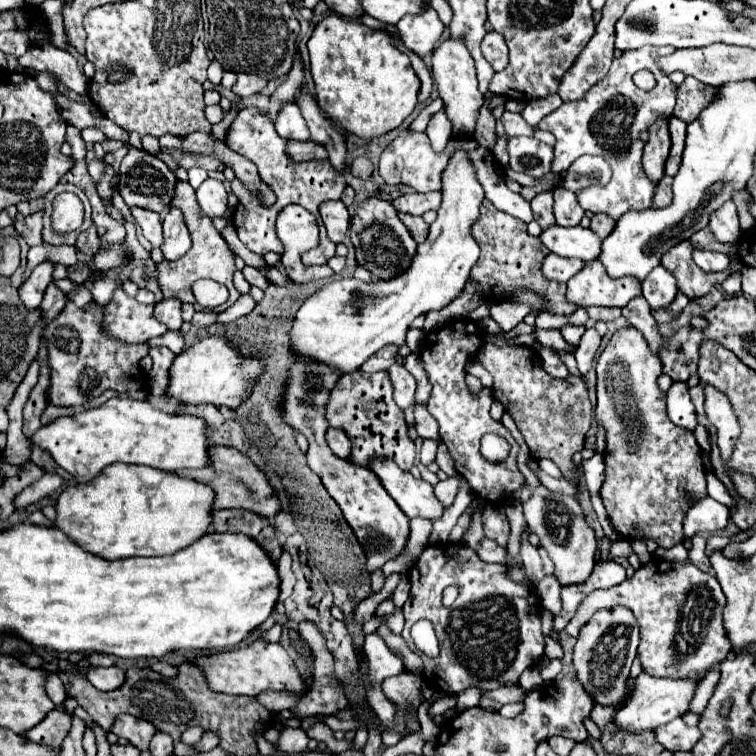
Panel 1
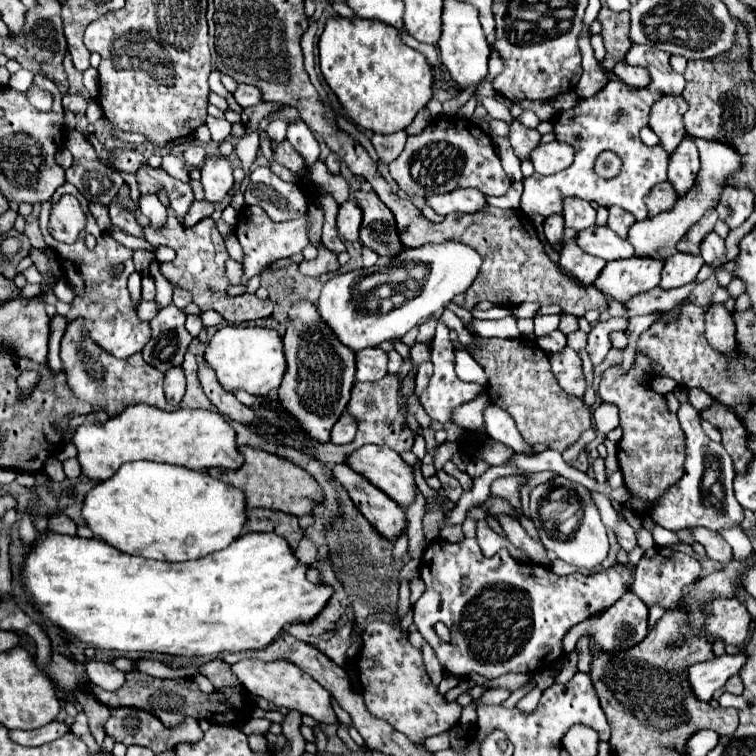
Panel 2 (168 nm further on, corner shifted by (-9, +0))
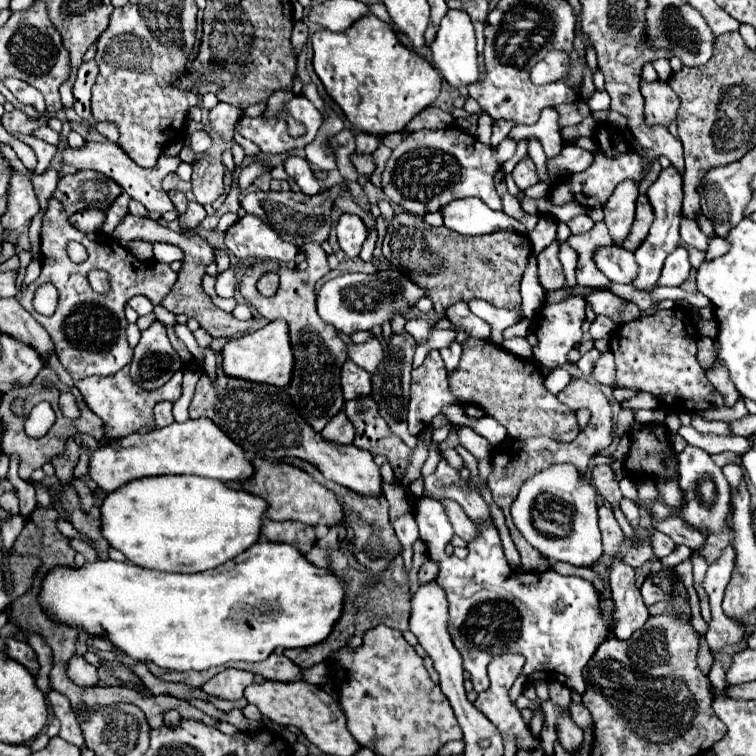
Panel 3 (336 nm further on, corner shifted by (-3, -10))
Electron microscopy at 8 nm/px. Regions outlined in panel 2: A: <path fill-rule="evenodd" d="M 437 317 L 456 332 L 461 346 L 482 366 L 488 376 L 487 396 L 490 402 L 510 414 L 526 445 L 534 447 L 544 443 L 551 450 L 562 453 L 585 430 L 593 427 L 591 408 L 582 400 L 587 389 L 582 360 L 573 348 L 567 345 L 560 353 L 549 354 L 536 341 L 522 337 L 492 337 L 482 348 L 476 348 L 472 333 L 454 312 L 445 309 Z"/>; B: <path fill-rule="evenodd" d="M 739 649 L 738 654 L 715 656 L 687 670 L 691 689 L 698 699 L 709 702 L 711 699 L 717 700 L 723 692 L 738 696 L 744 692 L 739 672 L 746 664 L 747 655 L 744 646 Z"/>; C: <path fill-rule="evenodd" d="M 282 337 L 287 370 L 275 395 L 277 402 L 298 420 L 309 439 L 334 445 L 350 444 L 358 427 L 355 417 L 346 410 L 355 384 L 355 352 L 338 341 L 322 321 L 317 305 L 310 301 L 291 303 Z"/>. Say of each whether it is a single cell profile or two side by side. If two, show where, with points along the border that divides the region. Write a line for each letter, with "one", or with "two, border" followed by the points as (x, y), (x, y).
A: two, border (550, 354), (548, 358), (551, 373), (557, 383), (566, 392), (581, 399)
B: two, border (738, 674), (732, 675), (713, 698)
C: two, border (346, 410), (333, 424), (330, 430), (329, 442)

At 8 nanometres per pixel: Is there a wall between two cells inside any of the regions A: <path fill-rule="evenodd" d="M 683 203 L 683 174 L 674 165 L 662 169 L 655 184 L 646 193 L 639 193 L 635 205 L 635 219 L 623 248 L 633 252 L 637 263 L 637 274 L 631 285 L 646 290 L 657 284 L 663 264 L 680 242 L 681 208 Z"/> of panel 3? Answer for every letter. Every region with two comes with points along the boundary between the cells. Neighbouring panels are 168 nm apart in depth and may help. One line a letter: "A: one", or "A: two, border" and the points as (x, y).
A: two, border (646, 193), (645, 195), (653, 209), (654, 218), (647, 234), (634, 252)

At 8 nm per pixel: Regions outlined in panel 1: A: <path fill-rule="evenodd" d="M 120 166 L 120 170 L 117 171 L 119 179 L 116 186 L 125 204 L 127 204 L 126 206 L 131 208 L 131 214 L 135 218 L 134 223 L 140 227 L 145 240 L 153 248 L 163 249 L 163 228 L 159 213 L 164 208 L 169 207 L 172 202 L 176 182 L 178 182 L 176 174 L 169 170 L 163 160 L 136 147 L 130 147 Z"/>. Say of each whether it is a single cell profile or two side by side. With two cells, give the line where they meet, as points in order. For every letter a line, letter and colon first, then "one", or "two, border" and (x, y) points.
A: two, border (131, 208), (134, 206), (144, 207), (158, 213)

